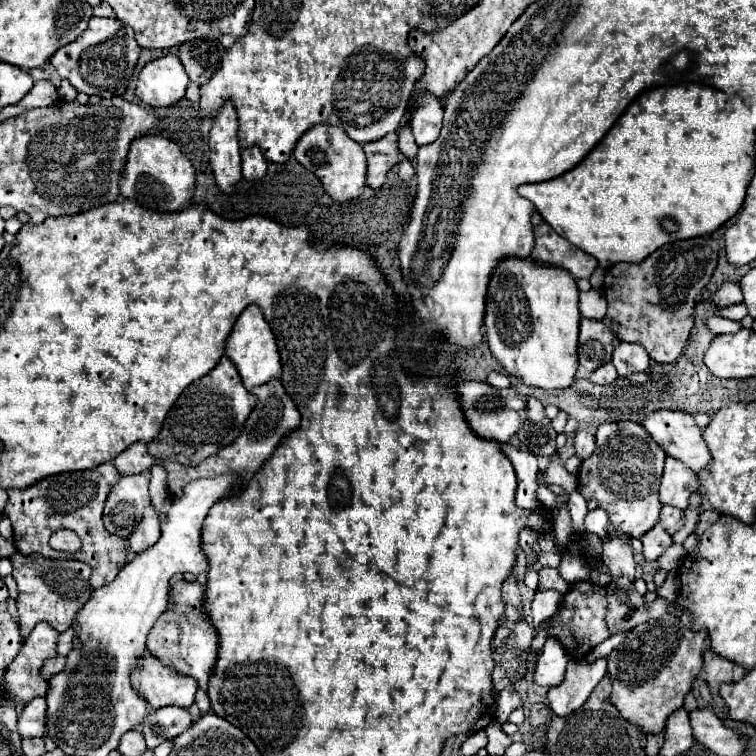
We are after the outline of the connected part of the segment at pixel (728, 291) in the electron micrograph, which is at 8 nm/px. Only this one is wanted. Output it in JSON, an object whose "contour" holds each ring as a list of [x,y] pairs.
{"contour":[[[728,281],[720,285],[714,293],[714,307],[730,307],[736,303],[742,303],[742,291],[738,281]]]}

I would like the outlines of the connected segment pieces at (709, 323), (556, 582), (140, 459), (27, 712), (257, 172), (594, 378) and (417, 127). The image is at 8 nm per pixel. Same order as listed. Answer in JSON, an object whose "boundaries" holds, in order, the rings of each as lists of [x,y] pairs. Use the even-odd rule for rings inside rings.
{"boundaries":[[[[710,315],[706,319],[706,327],[710,333],[714,335],[722,335],[722,333],[738,333],[742,329],[742,325],[738,321],[730,321],[730,319],[724,319],[724,317],[718,317],[718,315]]],[[[542,569],[540,571],[540,583],[538,583],[538,591],[544,589],[554,589],[558,593],[566,593],[568,591],[568,583],[560,577],[558,569]]],[[[140,441],[140,443],[130,445],[126,451],[122,451],[112,463],[120,475],[138,475],[150,469],[156,463],[156,459],[148,453],[146,443]]],[[[36,697],[30,703],[26,703],[18,719],[18,733],[22,737],[44,737],[44,713],[46,713],[44,699]]],[[[248,147],[242,151],[242,175],[248,183],[256,183],[264,177],[268,169],[268,163],[264,159],[264,155],[260,153],[260,149],[256,147]]],[[[606,363],[606,365],[602,365],[600,369],[596,369],[596,371],[590,375],[590,381],[596,383],[596,385],[608,385],[608,383],[612,383],[616,377],[618,377],[618,373],[616,373],[614,365],[612,365],[612,363]]],[[[420,97],[410,117],[410,127],[418,145],[430,145],[438,139],[442,129],[442,107],[436,97]]]]}

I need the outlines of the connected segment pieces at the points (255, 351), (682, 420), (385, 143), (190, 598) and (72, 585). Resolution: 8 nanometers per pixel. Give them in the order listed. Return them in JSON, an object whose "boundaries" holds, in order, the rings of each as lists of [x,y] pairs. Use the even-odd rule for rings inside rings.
{"boundaries":[[[[256,305],[246,307],[242,311],[242,315],[238,317],[238,321],[234,323],[234,329],[226,341],[226,355],[232,359],[232,363],[240,371],[240,377],[242,377],[246,389],[252,389],[256,385],[264,385],[270,379],[280,377],[280,373],[282,373],[276,337],[274,337],[268,321],[264,319],[264,315],[260,313],[260,309]]],[[[660,411],[652,413],[652,417],[648,417],[648,421],[642,425],[652,439],[662,445],[666,455],[684,461],[684,465],[688,465],[692,471],[700,473],[712,461],[700,427],[694,423],[692,415]]],[[[390,133],[378,141],[364,143],[362,147],[368,159],[366,183],[372,189],[380,189],[386,183],[386,173],[398,163],[398,135]]],[[[178,581],[170,587],[172,603],[168,609],[160,615],[160,619],[154,623],[150,635],[148,635],[148,651],[156,657],[160,657],[166,665],[176,667],[180,673],[192,677],[198,681],[200,689],[208,689],[208,679],[216,663],[216,649],[218,649],[218,637],[212,629],[212,623],[208,617],[204,617],[202,603],[204,603],[204,587],[196,581],[186,583]]],[[[14,553],[10,561],[14,567],[12,577],[16,579],[16,585],[18,585],[16,607],[18,607],[18,619],[20,619],[18,621],[20,635],[26,639],[32,633],[34,625],[40,621],[46,621],[58,633],[66,631],[72,625],[78,609],[92,595],[90,593],[92,569],[86,563],[74,561],[74,559],[46,559],[42,555],[22,555],[22,553]]]]}

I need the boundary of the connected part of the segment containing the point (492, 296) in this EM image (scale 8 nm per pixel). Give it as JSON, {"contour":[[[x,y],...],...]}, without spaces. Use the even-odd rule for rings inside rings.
{"contour":[[[530,259],[502,261],[492,275],[484,331],[490,353],[508,375],[540,389],[566,389],[578,369],[578,287],[560,269],[540,269]]]}

